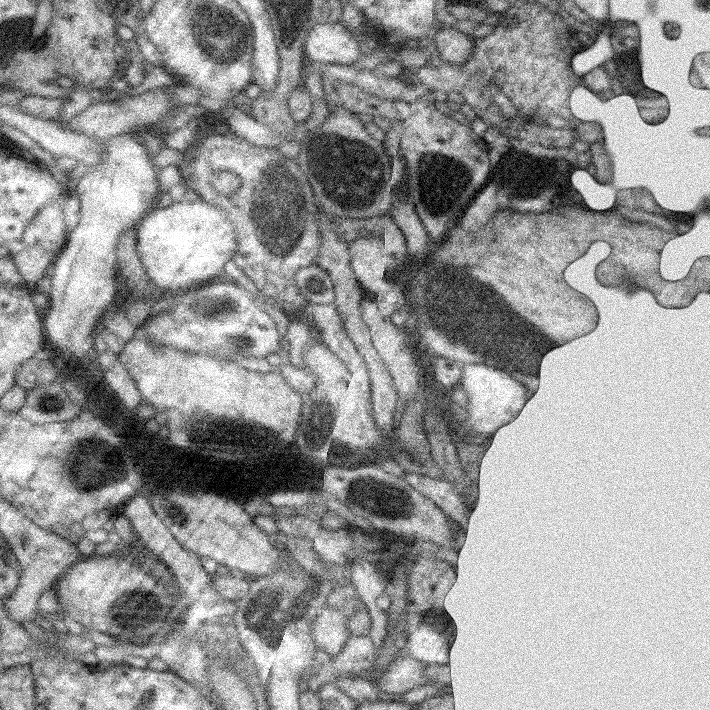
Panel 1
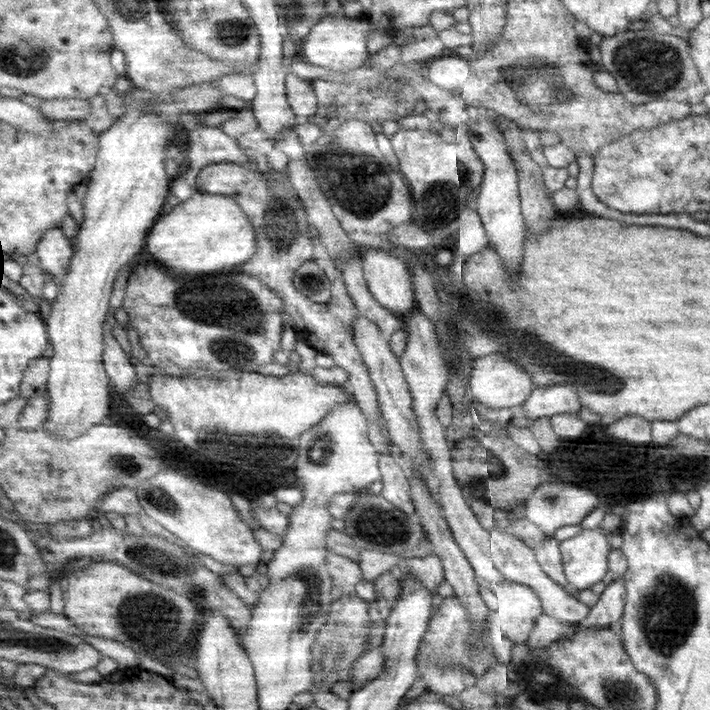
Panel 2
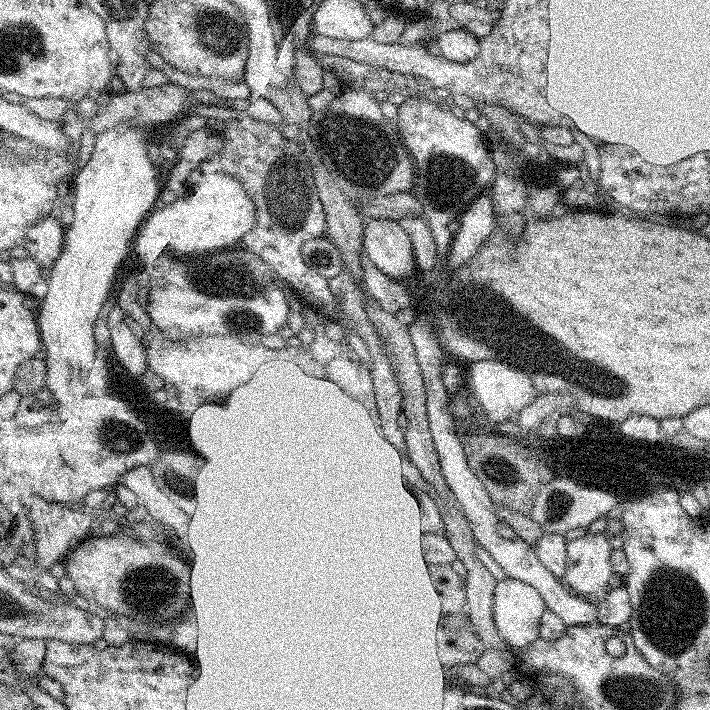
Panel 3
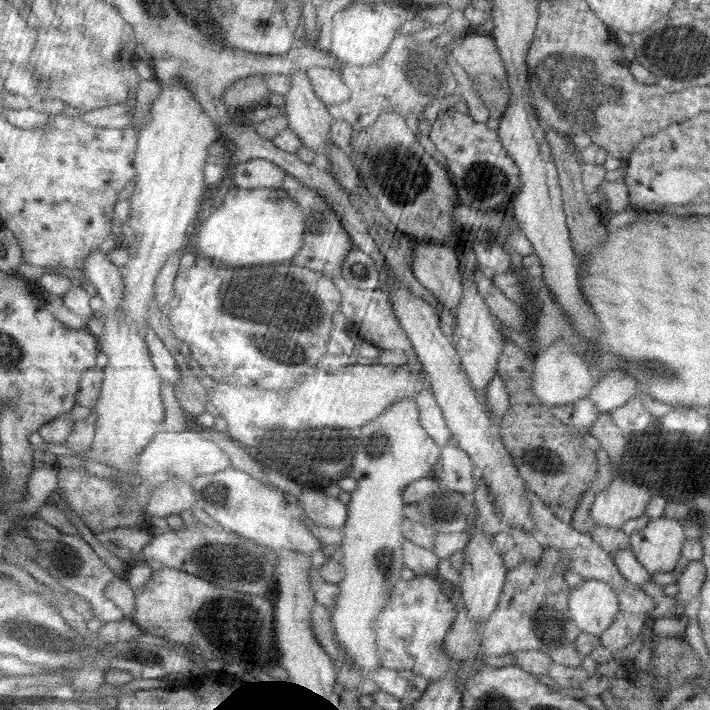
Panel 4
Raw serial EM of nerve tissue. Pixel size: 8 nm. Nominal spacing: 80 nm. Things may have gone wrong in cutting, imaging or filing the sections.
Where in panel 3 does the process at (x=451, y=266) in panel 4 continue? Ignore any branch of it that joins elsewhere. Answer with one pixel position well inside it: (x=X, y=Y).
(x=388, y=244)

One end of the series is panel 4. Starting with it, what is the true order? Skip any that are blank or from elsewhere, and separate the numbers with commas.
4, 2, 3, 1

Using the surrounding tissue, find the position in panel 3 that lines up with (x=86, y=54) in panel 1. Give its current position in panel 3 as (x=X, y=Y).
(x=82, y=55)

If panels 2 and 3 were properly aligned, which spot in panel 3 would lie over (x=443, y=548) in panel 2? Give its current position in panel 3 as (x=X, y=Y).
(x=450, y=522)

